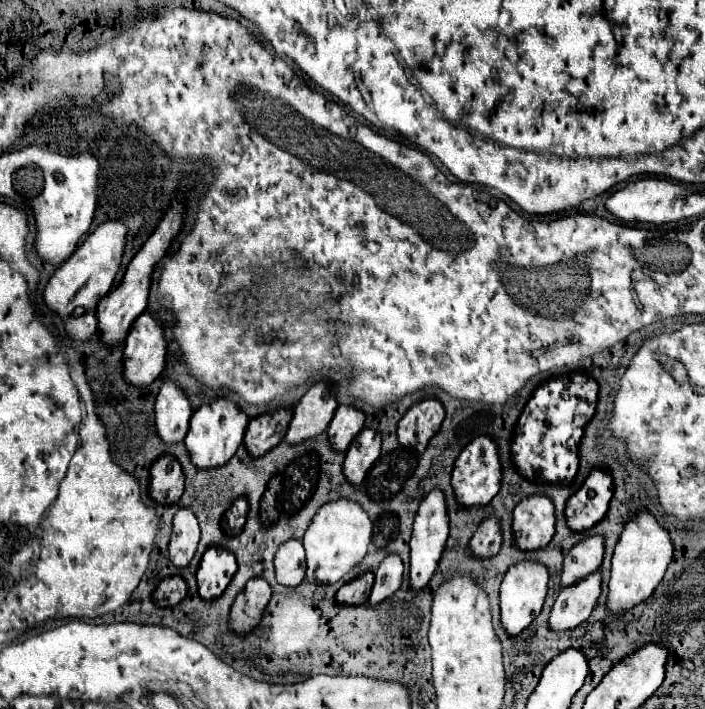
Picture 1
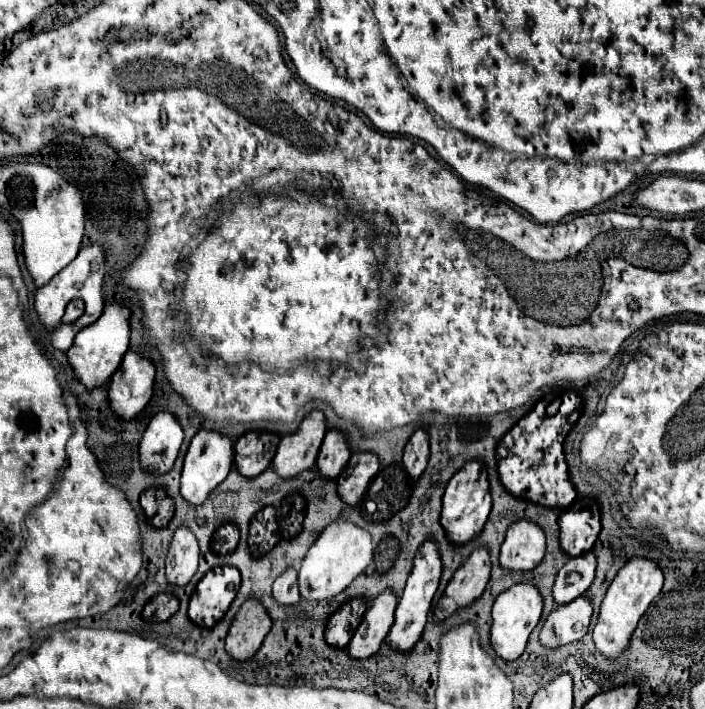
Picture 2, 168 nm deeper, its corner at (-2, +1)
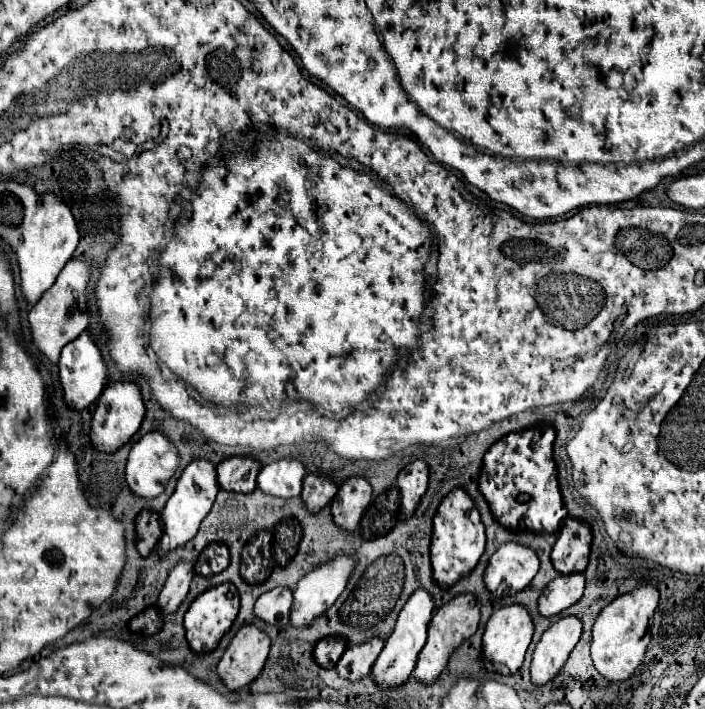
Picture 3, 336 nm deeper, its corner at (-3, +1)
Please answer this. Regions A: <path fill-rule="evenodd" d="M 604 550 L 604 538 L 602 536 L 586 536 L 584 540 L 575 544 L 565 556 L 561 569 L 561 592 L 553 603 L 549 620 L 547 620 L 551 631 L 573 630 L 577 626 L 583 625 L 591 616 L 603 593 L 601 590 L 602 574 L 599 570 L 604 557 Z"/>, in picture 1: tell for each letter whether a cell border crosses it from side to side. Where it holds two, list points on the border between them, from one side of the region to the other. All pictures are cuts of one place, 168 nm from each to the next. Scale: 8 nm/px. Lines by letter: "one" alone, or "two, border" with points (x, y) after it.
A: two, border (598, 571), (593, 571), (575, 583), (562, 587)

